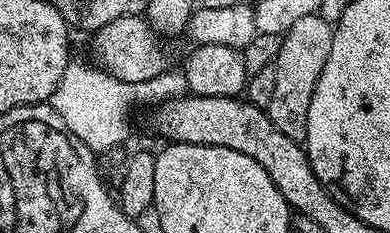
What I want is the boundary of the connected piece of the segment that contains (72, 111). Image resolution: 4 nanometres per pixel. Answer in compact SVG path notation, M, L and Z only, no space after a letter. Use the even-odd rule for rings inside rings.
M68 65L50 96L49 104L55 109L57 116L65 120L69 132L73 132L77 140L96 152L102 152L106 146L119 146L126 140L127 133L131 130L131 118L128 114L134 102L158 104L169 98L178 98L187 90L186 80L179 72L164 72L148 82L123 82L109 71L95 66Z

